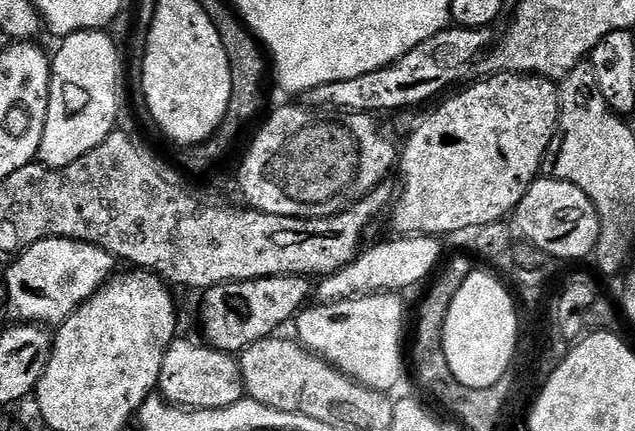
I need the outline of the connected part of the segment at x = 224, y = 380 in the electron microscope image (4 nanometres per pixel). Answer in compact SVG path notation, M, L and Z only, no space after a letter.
M178 338L163 358L159 392L170 404L195 410L219 410L246 399L241 362L236 355L211 348L204 342L192 344Z

